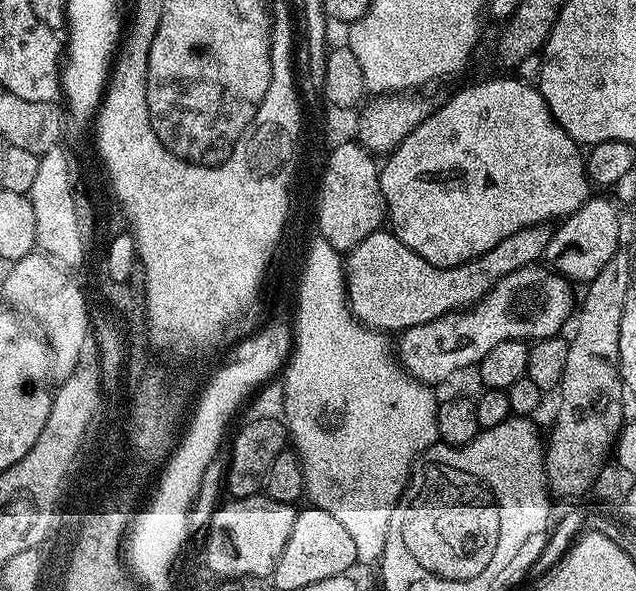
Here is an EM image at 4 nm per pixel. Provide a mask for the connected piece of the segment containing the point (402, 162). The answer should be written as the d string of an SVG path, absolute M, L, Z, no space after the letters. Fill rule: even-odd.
M482 80L479 84L470 84L467 88L462 88L455 94L451 100L446 100L442 105L435 107L431 111L428 118L424 118L424 122L420 122L420 126L416 126L416 130L412 130L412 134L408 134L408 138L404 138L404 142L400 142L400 146L396 146L394 151L385 157L384 163L381 165L378 177L380 178L380 186L382 187L382 196L386 199L386 210L388 213L388 224L395 236L400 238L400 242L404 242L404 246L408 246L416 254L420 254L420 258L424 258L428 262L432 262L432 266L437 268L456 268L459 264L467 264L469 260L475 260L478 256L482 256L488 250L492 250L492 246L496 246L496 242L500 242L504 238L508 238L513 232L524 230L528 226L536 226L537 224L550 224L562 218L562 208L566 208L566 200L580 200L582 203L586 199L582 196L582 184L578 184L578 180L587 177L586 162L580 155L580 145L567 134L564 129L554 121L554 116L548 110L548 106L544 102L541 92L533 83L525 84L522 80Z

